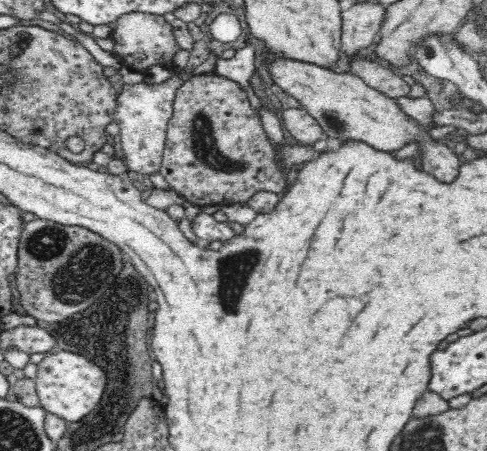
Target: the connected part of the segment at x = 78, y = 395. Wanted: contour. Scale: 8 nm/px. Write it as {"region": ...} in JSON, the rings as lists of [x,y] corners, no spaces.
{"region":[[[55,350],[37,363],[35,388],[40,407],[67,422],[76,423],[86,417],[97,407],[106,387],[106,375],[100,366],[78,353]]]}

